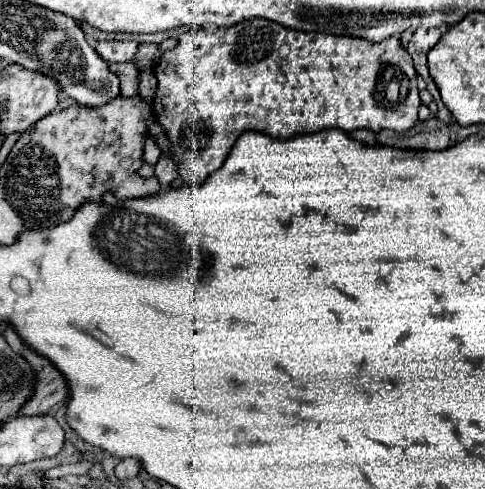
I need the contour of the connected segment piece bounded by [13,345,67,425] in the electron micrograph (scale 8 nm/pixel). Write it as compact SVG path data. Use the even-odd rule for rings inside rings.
M13 345L17 353L21 353L37 371L37 383L35 383L35 395L23 405L19 415L41 415L41 413L53 413L61 425L65 425L65 411L57 415L57 407L67 399L67 381L55 365L49 365L45 357L39 357L39 353L27 349L27 345Z

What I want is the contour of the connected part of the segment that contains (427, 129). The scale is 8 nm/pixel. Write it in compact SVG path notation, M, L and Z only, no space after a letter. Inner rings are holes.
M431 117L425 123L419 123L411 131L399 133L393 131L379 131L377 143L385 147L397 147L397 149L429 149L429 151L443 151L449 147L449 129L439 119Z

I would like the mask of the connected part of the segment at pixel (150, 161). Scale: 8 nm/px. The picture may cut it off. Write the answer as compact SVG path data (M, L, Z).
M147 137L147 143L145 143L145 155L143 155L143 163L147 163L147 165L155 165L155 163L157 163L157 159L159 159L159 155L161 155L159 147L155 145L155 141L153 141L151 137Z

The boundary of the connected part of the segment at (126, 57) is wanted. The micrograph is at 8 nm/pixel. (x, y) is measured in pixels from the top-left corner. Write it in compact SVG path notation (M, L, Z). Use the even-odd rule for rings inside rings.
M97 41L95 43L95 51L107 63L125 63L125 61L133 61L135 51L137 51L137 43L135 41L127 41L127 43Z

